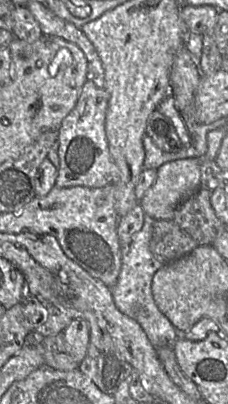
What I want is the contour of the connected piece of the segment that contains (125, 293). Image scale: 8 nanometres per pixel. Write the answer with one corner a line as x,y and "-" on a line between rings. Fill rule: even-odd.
145,214
141,230
120,243
121,269
117,282
112,288
112,294
117,309
140,324
149,341
158,351
167,345
172,345
179,336
179,332
159,311
152,296
153,277
164,265
151,250
154,221
155,219

